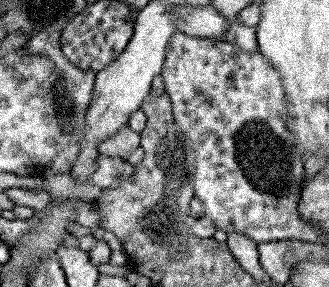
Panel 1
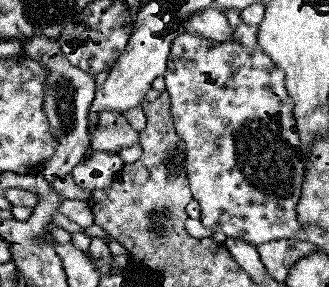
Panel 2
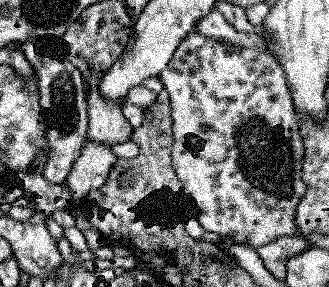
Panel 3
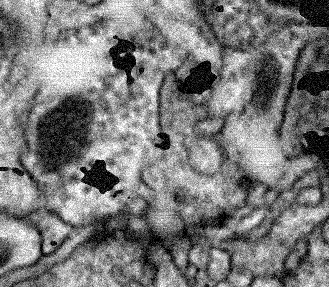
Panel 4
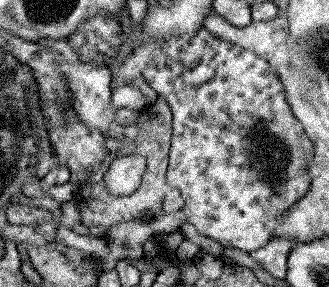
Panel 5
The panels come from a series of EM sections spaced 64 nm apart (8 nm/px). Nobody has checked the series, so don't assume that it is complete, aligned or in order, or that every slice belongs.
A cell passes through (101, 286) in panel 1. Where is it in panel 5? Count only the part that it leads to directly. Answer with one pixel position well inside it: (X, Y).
(129, 275)

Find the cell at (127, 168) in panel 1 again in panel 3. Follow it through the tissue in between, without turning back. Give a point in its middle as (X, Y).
(91, 170)

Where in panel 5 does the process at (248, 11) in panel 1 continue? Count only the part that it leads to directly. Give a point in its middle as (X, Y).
(262, 12)

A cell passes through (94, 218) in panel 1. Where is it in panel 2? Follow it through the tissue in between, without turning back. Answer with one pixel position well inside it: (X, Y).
(80, 211)

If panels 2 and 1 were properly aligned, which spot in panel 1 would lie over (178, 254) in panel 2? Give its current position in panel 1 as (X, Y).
(178, 254)

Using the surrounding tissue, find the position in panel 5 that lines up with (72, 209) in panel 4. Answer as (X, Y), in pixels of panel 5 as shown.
(256, 233)

